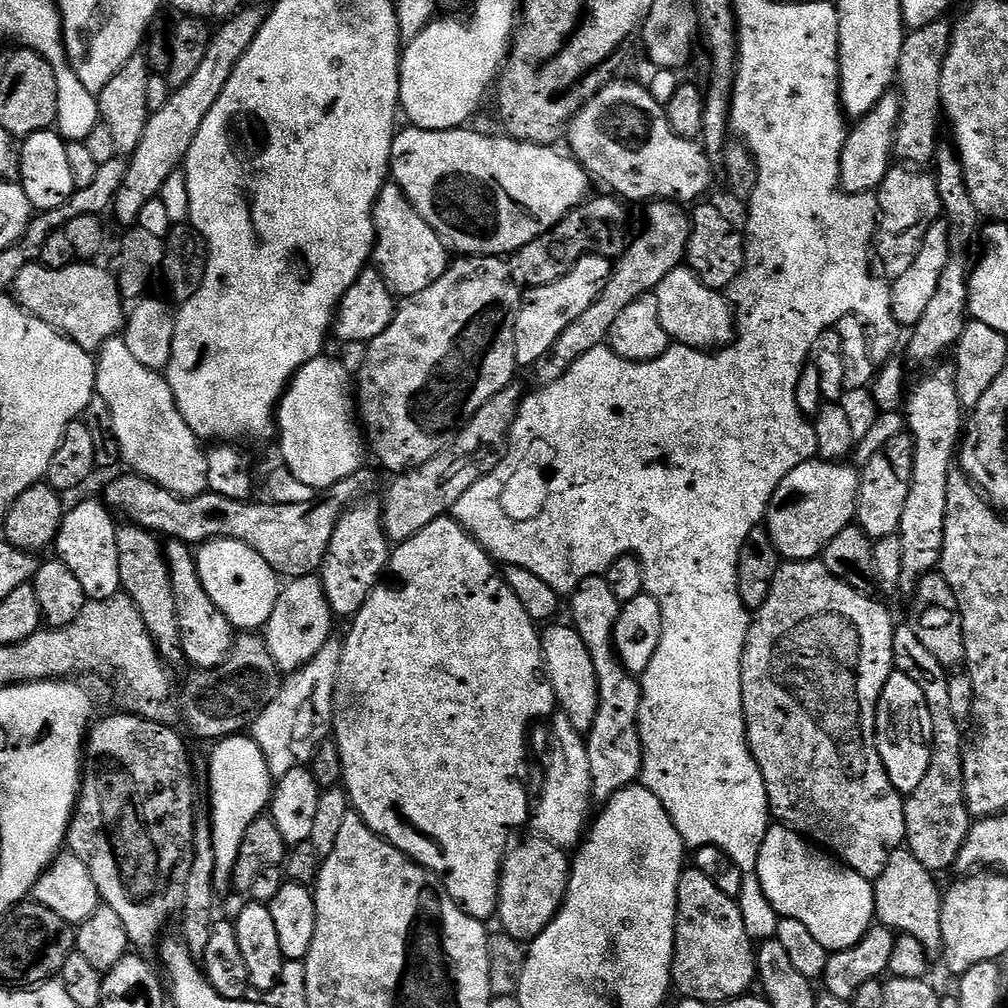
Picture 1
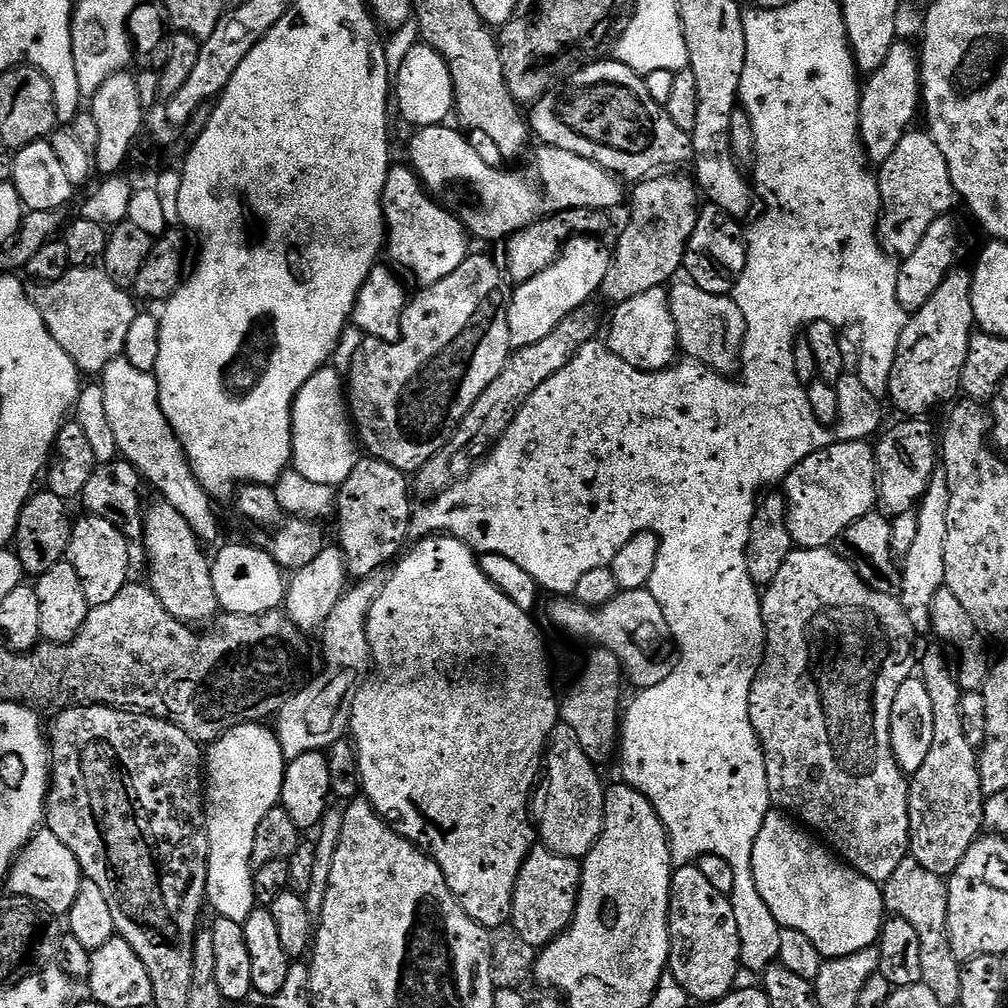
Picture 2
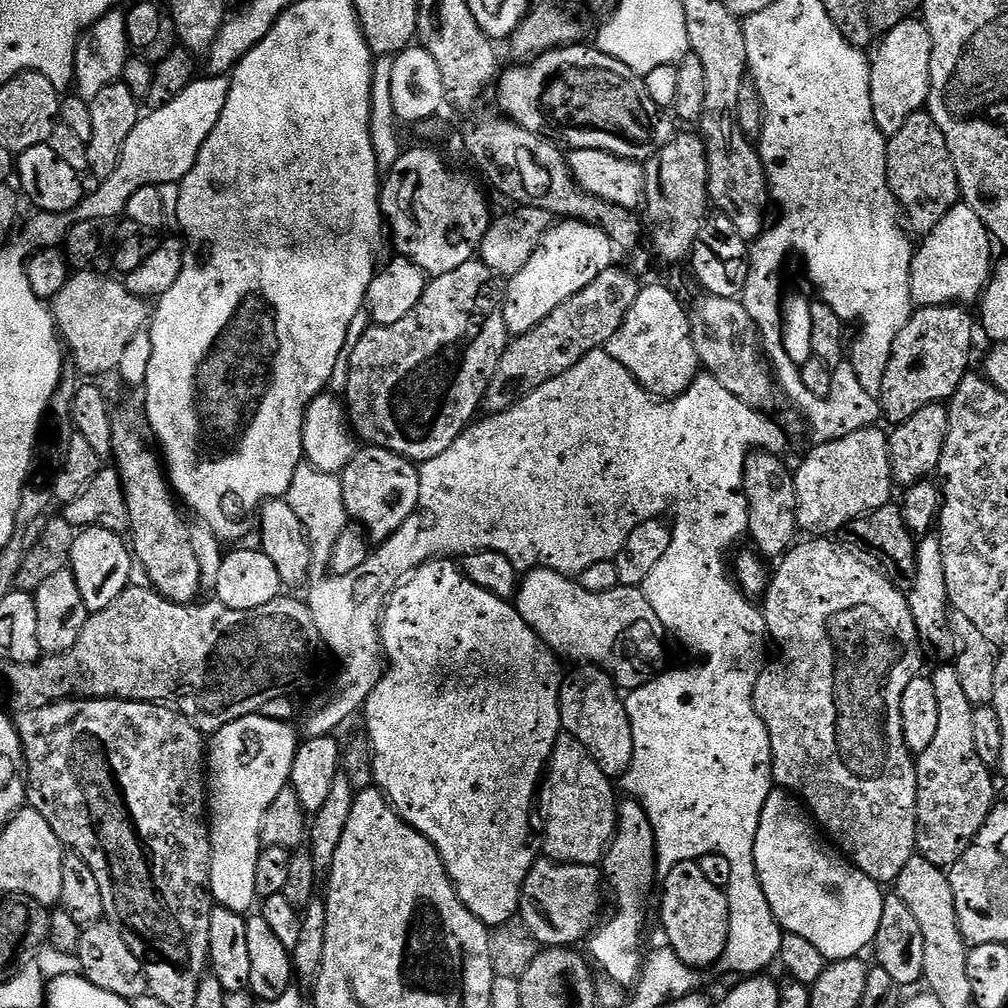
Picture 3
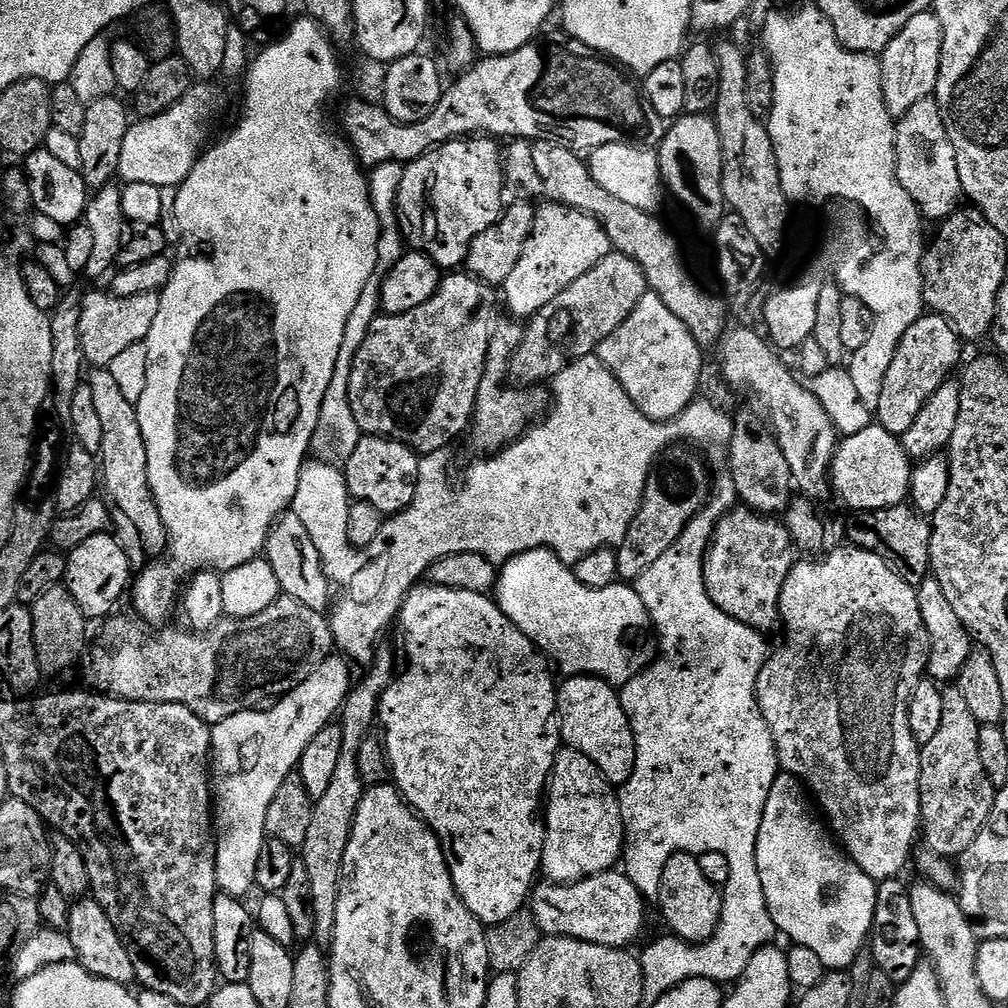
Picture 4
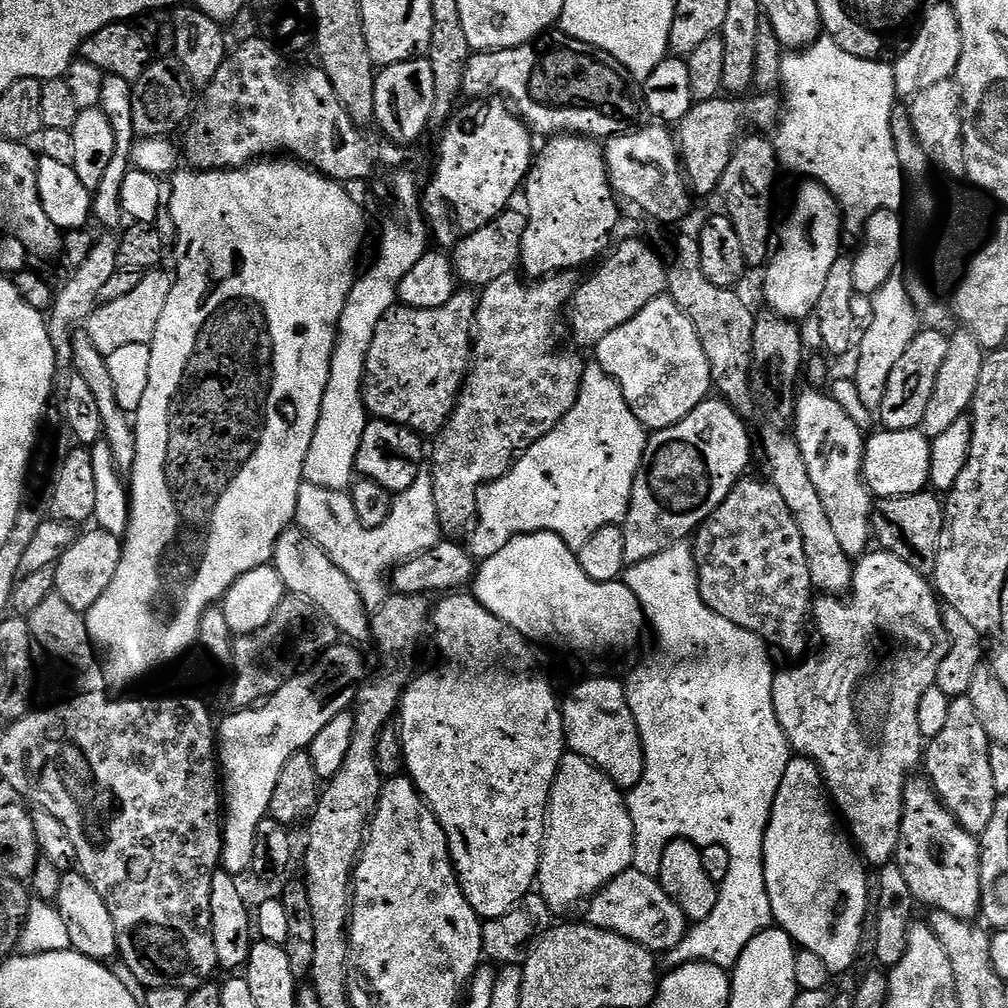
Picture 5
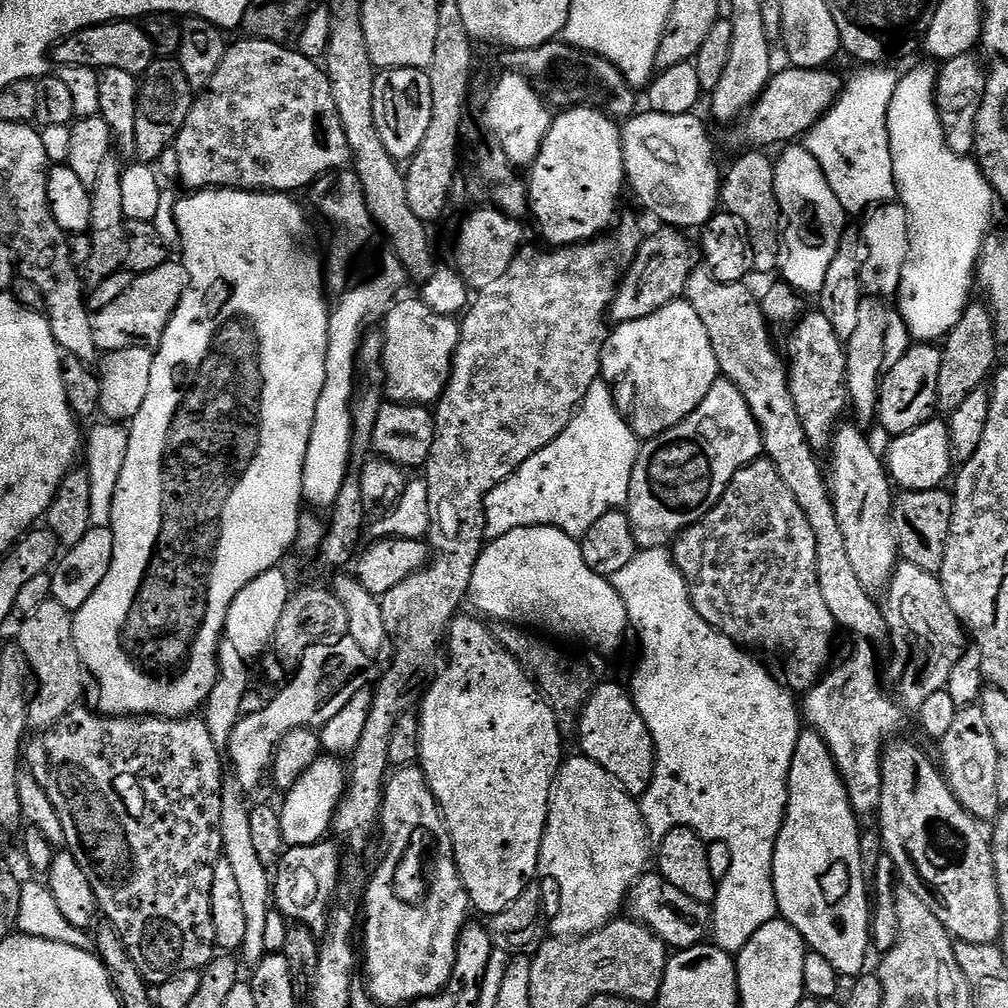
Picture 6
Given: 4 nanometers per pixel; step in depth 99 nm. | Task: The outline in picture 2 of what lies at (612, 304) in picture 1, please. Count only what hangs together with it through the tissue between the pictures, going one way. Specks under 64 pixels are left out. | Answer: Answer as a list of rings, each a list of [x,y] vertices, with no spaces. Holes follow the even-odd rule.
[[[657,174],[649,179],[639,181],[639,183],[637,183],[635,187],[633,187],[636,188],[633,190],[633,192],[631,189],[630,204],[632,200],[632,209],[630,209],[628,212],[628,225],[626,225],[625,228],[621,230],[620,237],[618,237],[616,240],[616,249],[614,247],[611,249],[610,255],[612,257],[612,261],[610,262],[610,266],[606,270],[606,278],[604,279],[604,287],[602,289],[602,296],[605,296],[605,298],[608,300],[612,300],[611,302],[629,300],[630,298],[634,298],[638,294],[642,294],[646,290],[664,288],[665,285],[667,285],[669,281],[673,279],[673,277],[671,278],[671,276],[674,275],[675,272],[679,270],[679,268],[682,268],[682,265],[685,263],[686,253],[688,251],[688,243],[690,242],[690,238],[694,234],[694,226],[696,225],[696,223],[698,222],[698,218],[700,217],[700,210],[702,207],[702,193],[695,179],[693,179],[691,175],[676,175],[680,174]]]

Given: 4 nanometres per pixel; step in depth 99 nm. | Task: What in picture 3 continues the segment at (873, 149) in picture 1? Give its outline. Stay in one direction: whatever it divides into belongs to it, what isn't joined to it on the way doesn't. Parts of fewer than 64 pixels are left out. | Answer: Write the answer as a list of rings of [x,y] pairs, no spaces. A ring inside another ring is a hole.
[[[920,18],[903,20],[889,32],[883,33],[876,57],[871,57],[870,100],[874,110],[876,128],[886,138],[898,134],[906,126],[906,118],[927,105],[930,94],[930,54],[932,39]]]

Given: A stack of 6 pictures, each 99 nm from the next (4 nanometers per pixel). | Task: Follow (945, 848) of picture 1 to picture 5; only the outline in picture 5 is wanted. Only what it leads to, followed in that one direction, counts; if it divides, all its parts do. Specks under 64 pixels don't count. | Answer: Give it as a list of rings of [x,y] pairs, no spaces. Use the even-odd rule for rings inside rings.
[[[967,695],[950,699],[946,726],[934,739],[927,741],[922,753],[922,768],[944,809],[966,831],[983,834],[986,826],[990,826],[990,818],[994,818],[998,797],[990,771],[990,741]]]

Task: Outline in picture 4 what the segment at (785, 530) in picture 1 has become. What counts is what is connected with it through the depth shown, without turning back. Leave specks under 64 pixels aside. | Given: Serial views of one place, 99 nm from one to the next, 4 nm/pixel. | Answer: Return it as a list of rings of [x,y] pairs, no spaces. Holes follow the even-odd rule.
[[[879,423],[839,441],[830,469],[830,488],[844,499],[853,513],[877,512],[905,503],[912,491],[913,461],[906,454],[901,437],[890,434]]]

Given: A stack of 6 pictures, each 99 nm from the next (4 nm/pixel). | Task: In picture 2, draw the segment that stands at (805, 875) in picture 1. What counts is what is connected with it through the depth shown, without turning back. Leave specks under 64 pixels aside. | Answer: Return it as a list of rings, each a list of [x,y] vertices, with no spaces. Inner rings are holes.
[[[769,811],[768,817],[762,822],[762,830],[758,830],[752,855],[752,877],[767,908],[780,926],[805,934],[825,959],[845,957],[846,954],[857,953],[877,943],[886,918],[881,885],[838,859],[827,845],[799,823],[789,819],[783,811]]]

